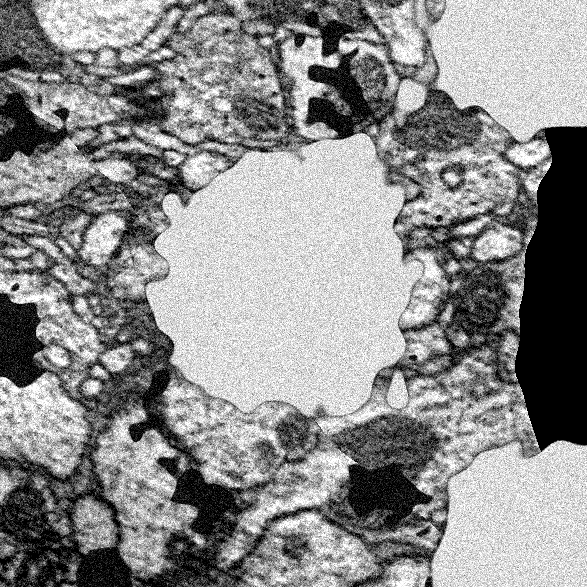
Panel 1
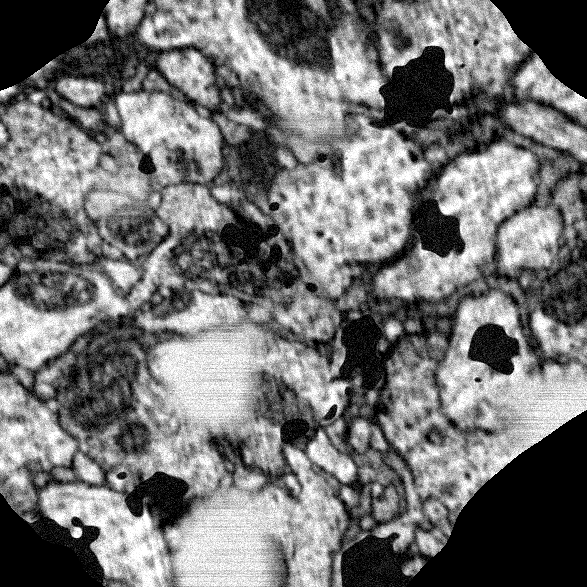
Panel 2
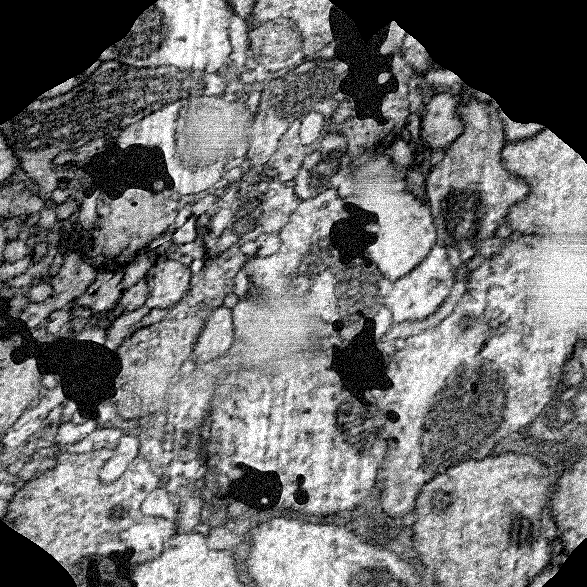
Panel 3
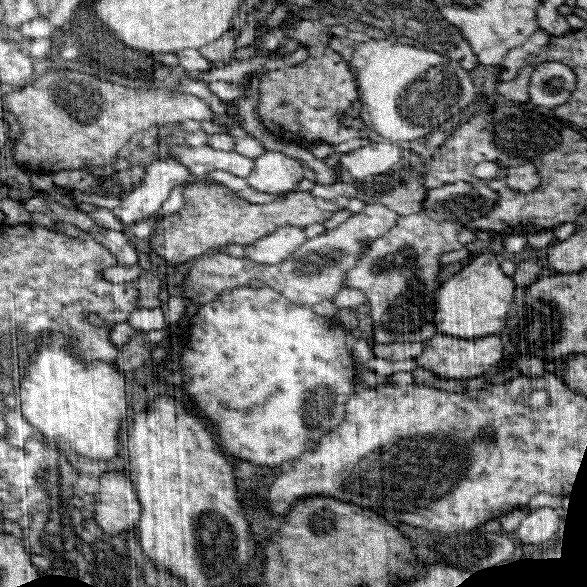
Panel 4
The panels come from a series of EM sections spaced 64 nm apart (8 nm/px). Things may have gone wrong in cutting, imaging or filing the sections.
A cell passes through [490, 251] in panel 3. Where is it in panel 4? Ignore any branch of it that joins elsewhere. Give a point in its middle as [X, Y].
[529, 365]

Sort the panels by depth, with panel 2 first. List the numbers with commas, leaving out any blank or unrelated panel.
2, 1, 4, 3

